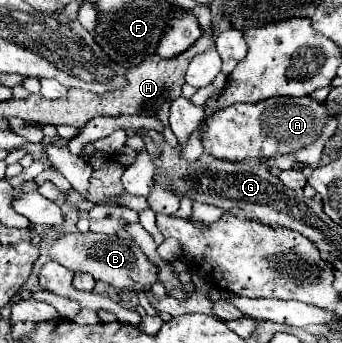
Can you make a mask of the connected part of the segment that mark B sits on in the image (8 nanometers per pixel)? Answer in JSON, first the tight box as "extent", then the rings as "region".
{"extent":[48,233,158,291],"region":[[[66,233],[54,241],[48,255],[52,261],[58,261],[60,265],[72,271],[86,271],[98,281],[104,281],[108,285],[114,285],[118,289],[128,289],[128,291],[148,291],[154,285],[156,273],[158,273],[158,269],[148,261],[148,257],[132,239],[128,237],[120,239],[118,235]]]}

